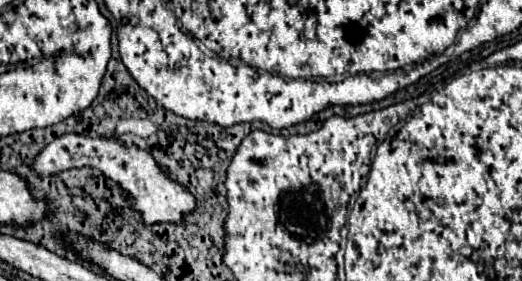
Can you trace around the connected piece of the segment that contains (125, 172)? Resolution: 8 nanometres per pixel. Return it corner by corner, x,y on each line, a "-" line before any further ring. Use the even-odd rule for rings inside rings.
66,134
50,142
34,160
34,170
38,176
46,178
50,174
58,174
68,168
82,168
92,166
104,172
106,178
114,180
126,198
132,196
132,210
138,212
146,226
152,224
172,224
180,222
184,214
190,214
196,208
194,194
182,186
178,180
170,178
166,168
162,168
148,150
138,146
128,146
120,138
90,138
82,134
-
142,172
146,172
142,176

